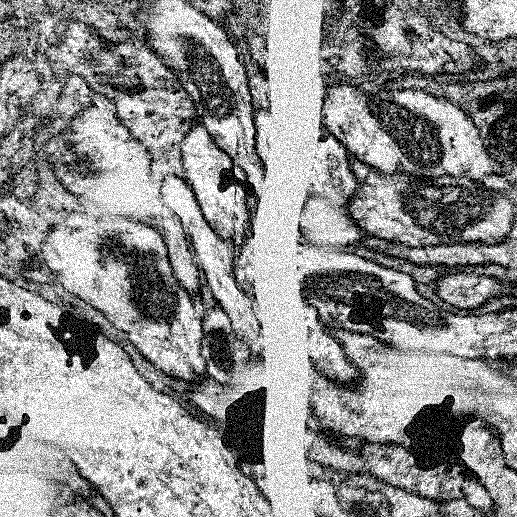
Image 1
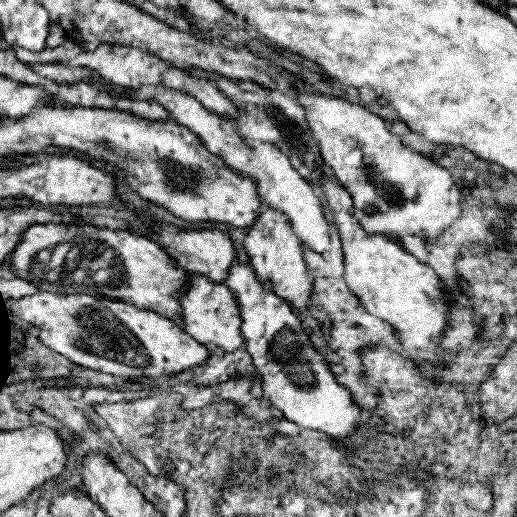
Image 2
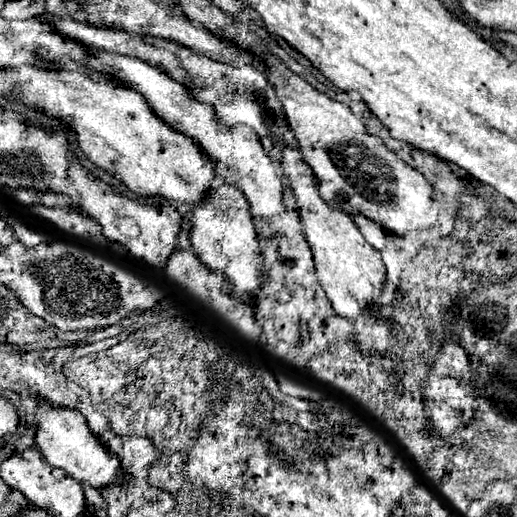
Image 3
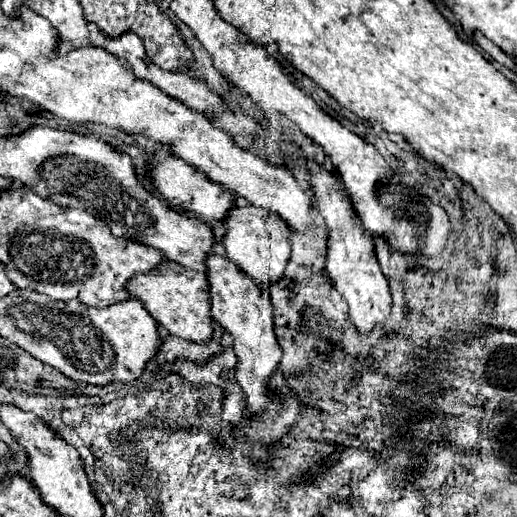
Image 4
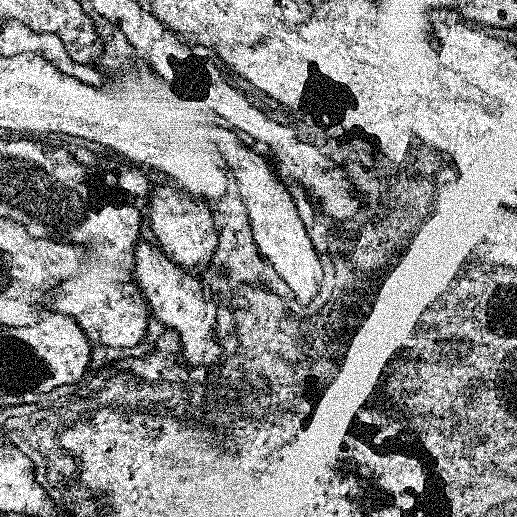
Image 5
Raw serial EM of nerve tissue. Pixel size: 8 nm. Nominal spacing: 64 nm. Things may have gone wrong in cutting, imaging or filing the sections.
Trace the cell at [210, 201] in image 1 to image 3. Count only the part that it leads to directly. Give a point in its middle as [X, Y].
[222, 228]

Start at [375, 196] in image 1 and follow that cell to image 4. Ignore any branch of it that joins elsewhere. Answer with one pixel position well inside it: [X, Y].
[68, 254]

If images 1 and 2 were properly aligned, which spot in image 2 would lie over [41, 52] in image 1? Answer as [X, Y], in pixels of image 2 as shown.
[476, 423]

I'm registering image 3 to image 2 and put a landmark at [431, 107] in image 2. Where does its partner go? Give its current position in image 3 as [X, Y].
[414, 118]

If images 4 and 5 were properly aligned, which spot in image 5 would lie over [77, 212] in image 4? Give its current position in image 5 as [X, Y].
[2, 217]

